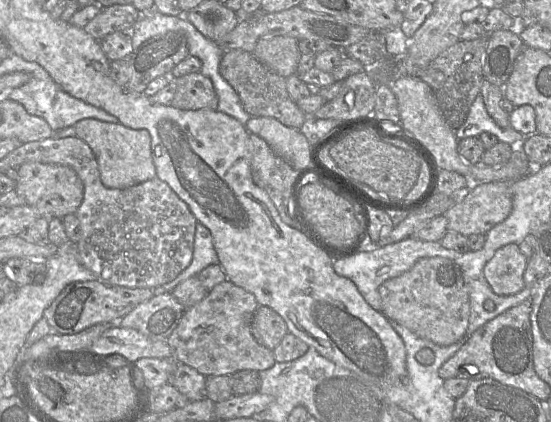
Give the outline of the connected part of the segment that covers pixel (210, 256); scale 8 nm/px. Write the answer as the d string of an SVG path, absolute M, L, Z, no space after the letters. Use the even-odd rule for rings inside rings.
M197 222L194 237L193 256L190 265L173 281L152 290L155 291L155 295L161 293L172 293L175 287L181 282L190 277L198 276L198 274L207 266L218 263L218 255L214 249L210 231L205 226Z

